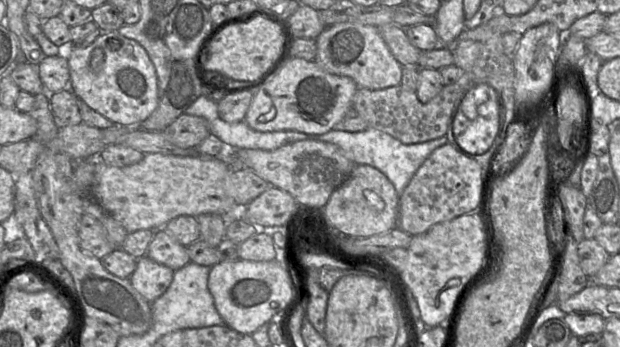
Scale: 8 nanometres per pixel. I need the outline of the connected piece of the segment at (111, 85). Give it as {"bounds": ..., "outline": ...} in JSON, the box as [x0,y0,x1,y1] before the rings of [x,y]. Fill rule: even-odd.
{"bounds":[66,31,158,125],"outline":[[[117,31],[101,32],[84,48],[69,46],[66,58],[70,72],[70,90],[115,125],[139,124],[156,109],[158,83],[155,67],[145,49],[135,40],[128,39]],[[111,39],[118,40],[118,50],[113,50],[108,45]],[[95,49],[101,49],[104,53],[103,66],[99,72],[93,72],[89,66],[91,53]]]}

